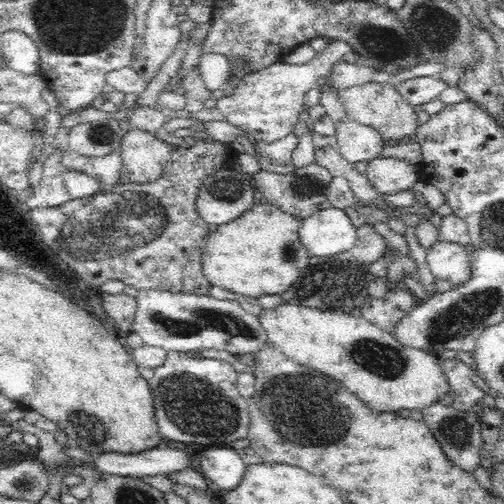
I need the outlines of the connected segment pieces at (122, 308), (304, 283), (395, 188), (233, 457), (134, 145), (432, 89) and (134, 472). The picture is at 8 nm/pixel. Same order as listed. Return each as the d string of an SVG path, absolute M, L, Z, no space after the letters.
M101 293L102 304L109 318L116 328L120 328L120 335L133 332L134 318L137 314L137 299L135 295L128 293L106 294Z
M351 251L339 252L336 256L311 256L308 265L300 272L296 283L289 286L282 294L282 303L317 308L322 311L348 314L354 308L361 307L368 294L368 284L374 279L369 266L360 263Z
M374 158L368 161L365 174L371 180L373 188L381 194L393 195L410 189L420 180L422 170L418 164L410 164L400 158Z
M212 445L200 450L198 469L201 473L217 484L220 490L232 490L240 482L247 467L242 457L231 446Z
M130 128L124 134L120 150L123 168L128 170L128 180L134 184L148 184L148 182L161 178L173 152L170 144L163 142L159 138L159 134L137 130L136 128Z
M439 75L410 78L395 86L402 98L414 106L438 99L440 92L448 87Z
M162 444L136 454L98 453L92 455L91 462L100 472L116 476L166 476L190 466L192 456Z

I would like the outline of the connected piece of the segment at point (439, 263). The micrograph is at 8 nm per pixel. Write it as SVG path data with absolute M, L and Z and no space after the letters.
M436 241L427 250L428 269L436 279L444 279L452 286L462 284L472 276L470 251L458 243Z

